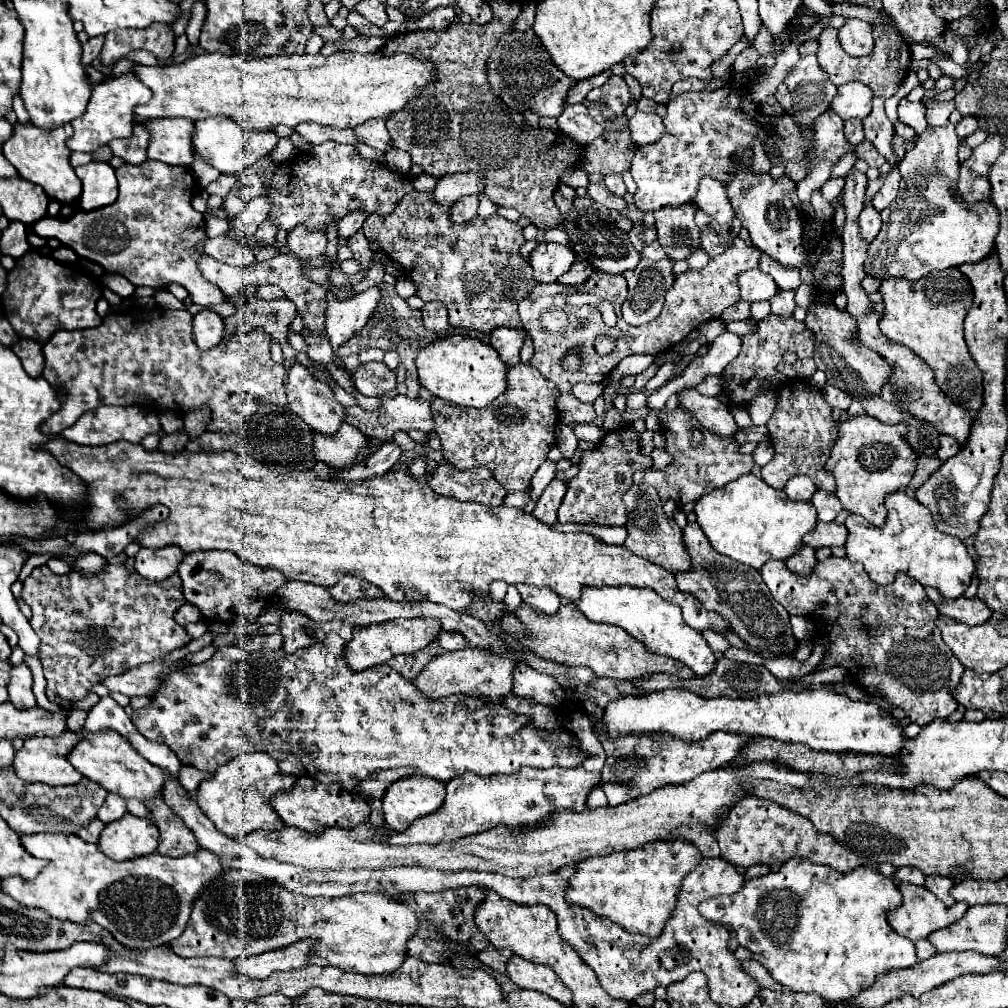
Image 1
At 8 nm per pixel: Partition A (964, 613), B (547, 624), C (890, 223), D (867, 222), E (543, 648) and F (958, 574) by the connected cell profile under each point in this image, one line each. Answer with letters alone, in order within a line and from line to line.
A
B E
C
D
F

